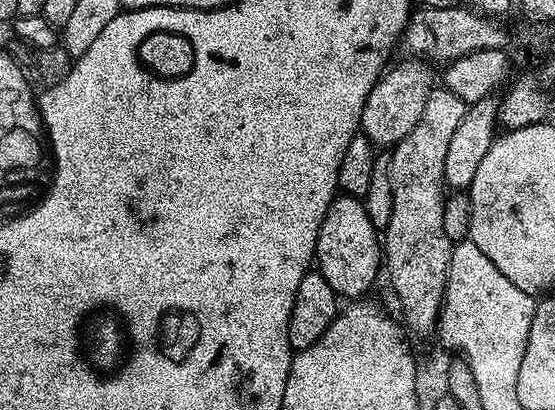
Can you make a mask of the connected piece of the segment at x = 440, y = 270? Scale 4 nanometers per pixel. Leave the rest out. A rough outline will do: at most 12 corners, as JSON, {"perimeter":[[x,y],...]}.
{"perimeter":[[433,87],[390,152],[382,264],[413,337],[437,331],[454,241],[446,146],[466,106]]}

